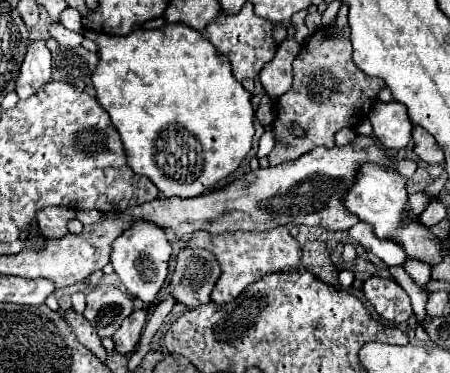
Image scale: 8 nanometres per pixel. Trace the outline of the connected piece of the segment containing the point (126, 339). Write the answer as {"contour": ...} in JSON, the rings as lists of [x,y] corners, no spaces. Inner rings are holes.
{"contour":[[[139,309],[139,311],[133,311],[125,321],[123,325],[117,329],[117,333],[113,335],[113,341],[115,341],[115,351],[123,353],[123,355],[129,355],[135,351],[137,343],[139,343],[139,337],[141,337],[141,331],[147,323],[147,311],[145,309]]]}

